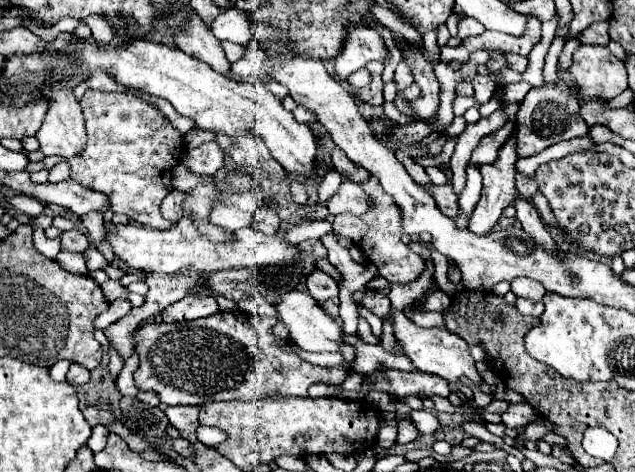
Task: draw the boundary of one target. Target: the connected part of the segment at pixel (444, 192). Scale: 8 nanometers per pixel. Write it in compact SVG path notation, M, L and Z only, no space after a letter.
M451 182L443 184L443 186L425 186L427 190L431 190L439 210L443 210L443 214L447 214L449 218L457 218L459 216L459 202L457 202L457 194L453 192Z

